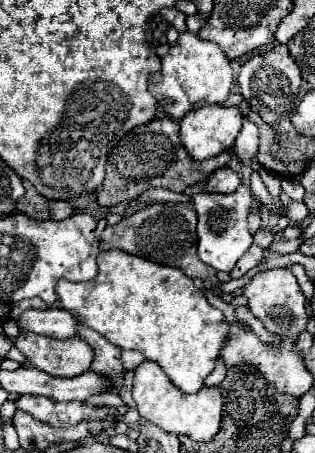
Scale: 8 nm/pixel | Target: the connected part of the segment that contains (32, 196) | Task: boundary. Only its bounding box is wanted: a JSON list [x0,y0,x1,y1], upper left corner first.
[18,181,52,219]

